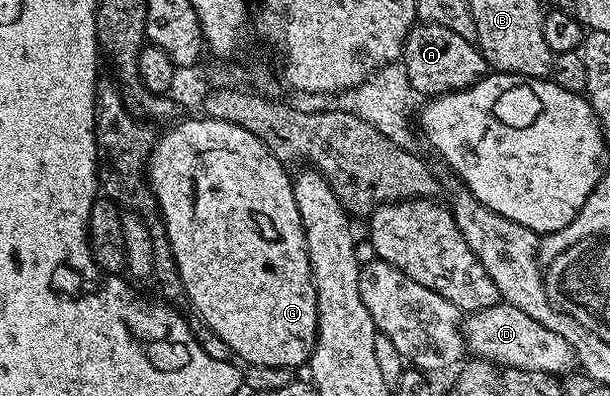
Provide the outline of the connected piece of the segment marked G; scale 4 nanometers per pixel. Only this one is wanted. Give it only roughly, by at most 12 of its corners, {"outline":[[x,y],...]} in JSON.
{"outline":[[183,119],[145,174],[183,291],[247,365],[319,332],[288,168]]}

